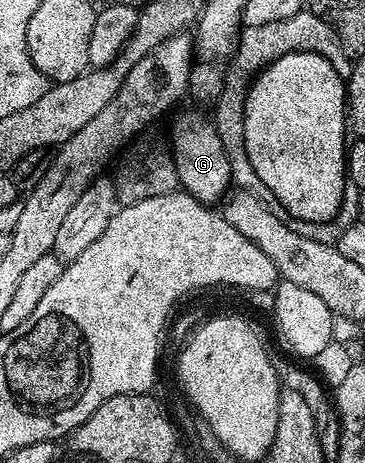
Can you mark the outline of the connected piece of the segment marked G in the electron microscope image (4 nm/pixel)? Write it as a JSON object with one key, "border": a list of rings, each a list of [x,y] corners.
{"border":[[[200,111],[182,112],[172,123],[170,150],[180,178],[179,186],[198,202],[216,205],[229,194],[232,183],[230,161],[226,157],[226,149],[222,149],[222,137],[209,116],[207,119]]]}

